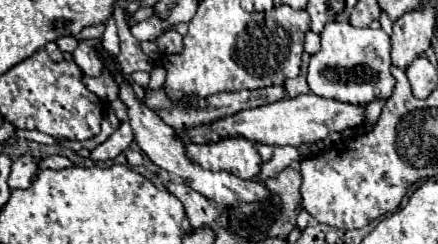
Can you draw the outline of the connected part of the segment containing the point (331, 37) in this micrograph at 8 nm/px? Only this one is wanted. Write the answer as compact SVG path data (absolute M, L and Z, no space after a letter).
M330 22L322 32L322 48L308 64L308 86L316 96L348 104L370 104L384 100L394 90L390 74L390 38L384 30L354 28L350 22Z

